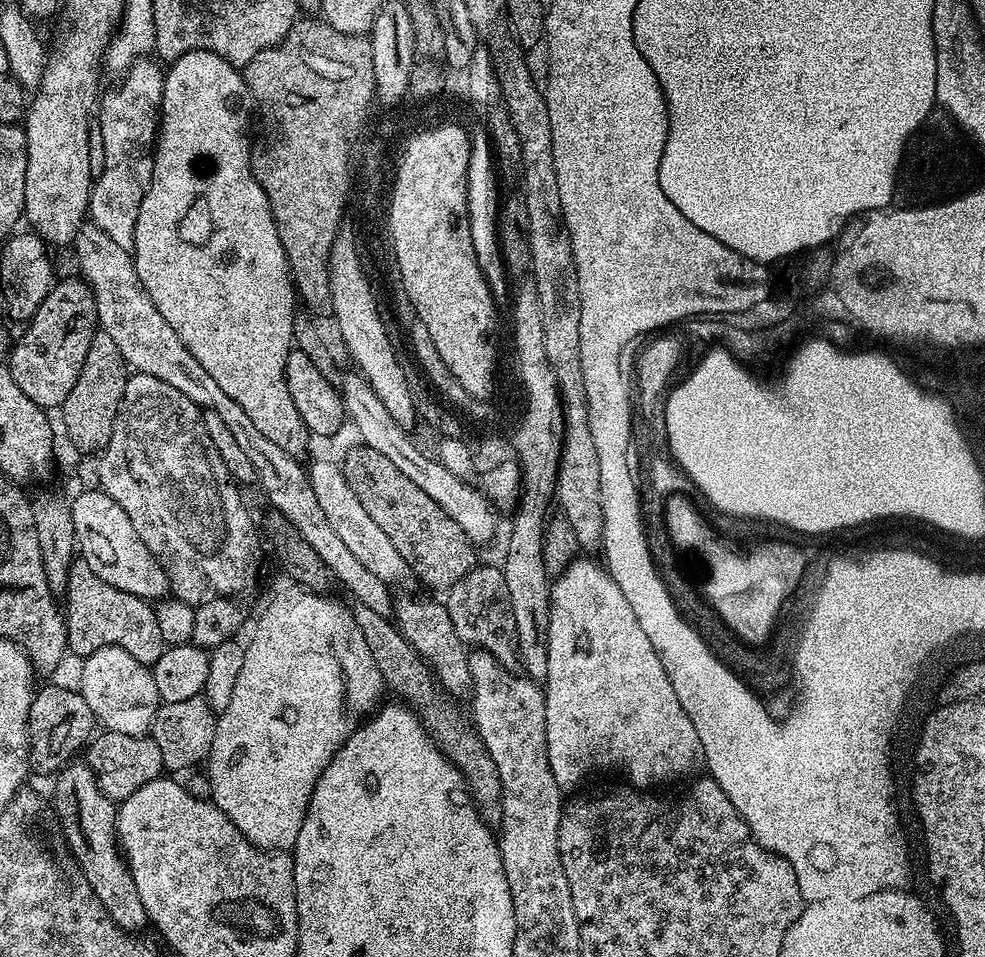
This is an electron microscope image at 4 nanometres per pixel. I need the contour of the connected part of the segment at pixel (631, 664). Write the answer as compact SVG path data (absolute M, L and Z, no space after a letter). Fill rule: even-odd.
M577 558L569 564L566 571L555 577L550 584L550 626L548 627L548 649L550 650L546 678L542 682L546 698L546 754L550 758L550 774L554 774L554 782L558 782L561 790L576 788L580 779L595 768L617 768L625 776L629 785L640 790L648 790L651 784L664 784L667 780L676 780L696 767L701 767L702 753L698 730L694 730L694 722L682 710L682 702L678 702L678 694L674 694L671 684L654 646L650 646L650 638L646 638L642 626L638 626L638 614L630 607L628 596L622 594L618 582L609 574L607 567L599 559L583 560Z

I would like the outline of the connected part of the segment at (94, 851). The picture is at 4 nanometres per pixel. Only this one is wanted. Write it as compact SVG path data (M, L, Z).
M69 762L60 769L56 780L56 816L60 819L60 828L64 831L64 836L68 839L68 848L72 851L72 856L76 859L76 864L80 867L79 875L83 883L94 890L98 902L108 912L111 918L120 928L129 934L139 933L143 924L149 923L146 910L142 906L142 898L134 886L134 878L128 869L128 861L124 859L120 845L116 839L116 809L117 805L98 786L96 776L92 768L86 762Z

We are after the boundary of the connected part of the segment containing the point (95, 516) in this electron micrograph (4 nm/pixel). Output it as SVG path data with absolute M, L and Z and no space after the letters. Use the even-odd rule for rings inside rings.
M104 492L75 493L72 517L79 559L86 561L102 582L110 582L110 586L118 586L118 590L126 590L126 594L140 596L149 602L163 601L169 595L168 575L146 542L138 538L134 522L130 522L126 510L122 510L114 498Z

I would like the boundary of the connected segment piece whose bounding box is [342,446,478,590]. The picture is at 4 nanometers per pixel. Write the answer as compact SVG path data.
M357 446L345 454L342 459L344 477L350 482L350 490L362 502L362 510L374 518L374 522L394 542L394 550L406 558L412 576L420 579L428 588L453 588L457 582L471 570L477 567L477 549L466 538L466 533L430 494L418 490L390 458L378 454L378 450Z

